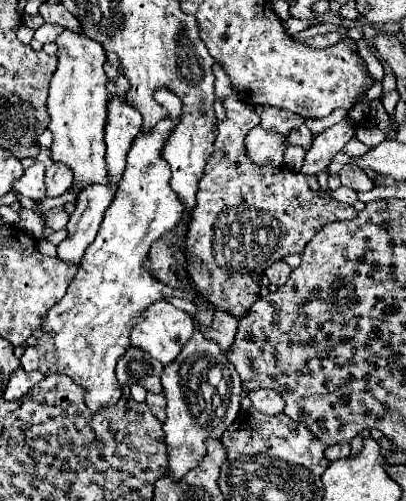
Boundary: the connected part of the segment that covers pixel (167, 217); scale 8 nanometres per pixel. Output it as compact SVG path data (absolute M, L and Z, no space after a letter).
M160 89L156 101L168 109L168 119L160 121L152 133L142 133L132 143L120 189L116 191L112 205L106 209L96 241L86 249L80 269L62 301L48 311L42 323L42 337L36 345L26 347L20 357L24 371L64 373L74 383L84 387L84 401L90 411L116 405L122 397L122 387L118 385L114 367L130 347L128 337L132 331L132 321L136 321L138 313L168 295L194 299L186 277L182 279L186 291L174 291L160 285L148 271L142 269L152 243L186 219L184 205L170 187L168 163L160 157L164 137L172 133L172 125L176 125L182 105L174 93L168 93L168 89Z

